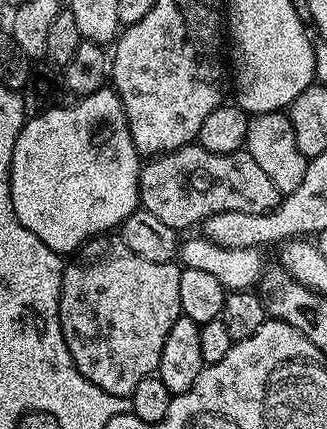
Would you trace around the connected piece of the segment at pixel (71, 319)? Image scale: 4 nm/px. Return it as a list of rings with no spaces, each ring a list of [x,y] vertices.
[[[102,234],[94,236],[91,240],[86,240],[76,252],[72,253],[70,260],[73,261],[70,264],[68,261],[61,273],[61,297],[59,298],[59,322],[63,330],[63,338],[67,342],[67,350],[75,362],[79,374],[83,374],[83,378],[90,380],[95,386],[99,386],[99,390],[112,396],[132,397],[135,386],[139,386],[139,382],[143,382],[143,378],[156,373],[159,358],[163,354],[163,342],[167,342],[167,333],[170,332],[171,326],[175,326],[177,319],[182,316],[179,302],[181,268],[173,262],[164,264],[163,262],[147,262],[147,258],[139,258],[139,254],[135,254],[135,250],[131,250],[131,246],[127,246],[127,242],[123,242],[120,235],[117,234]]]

